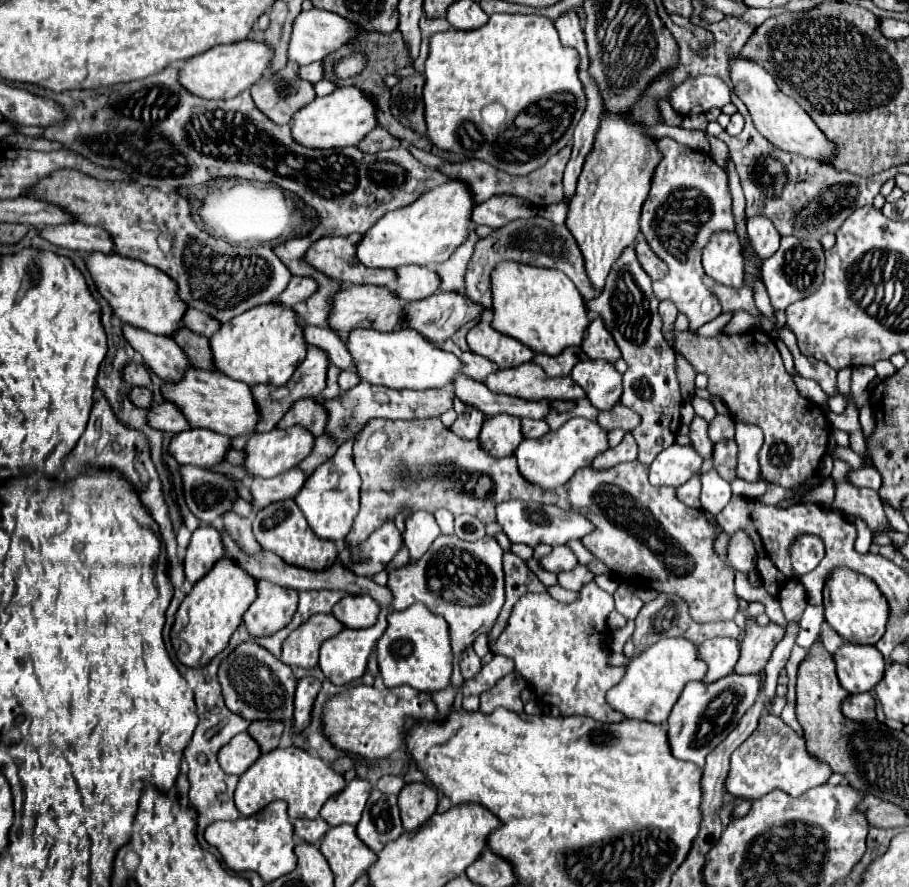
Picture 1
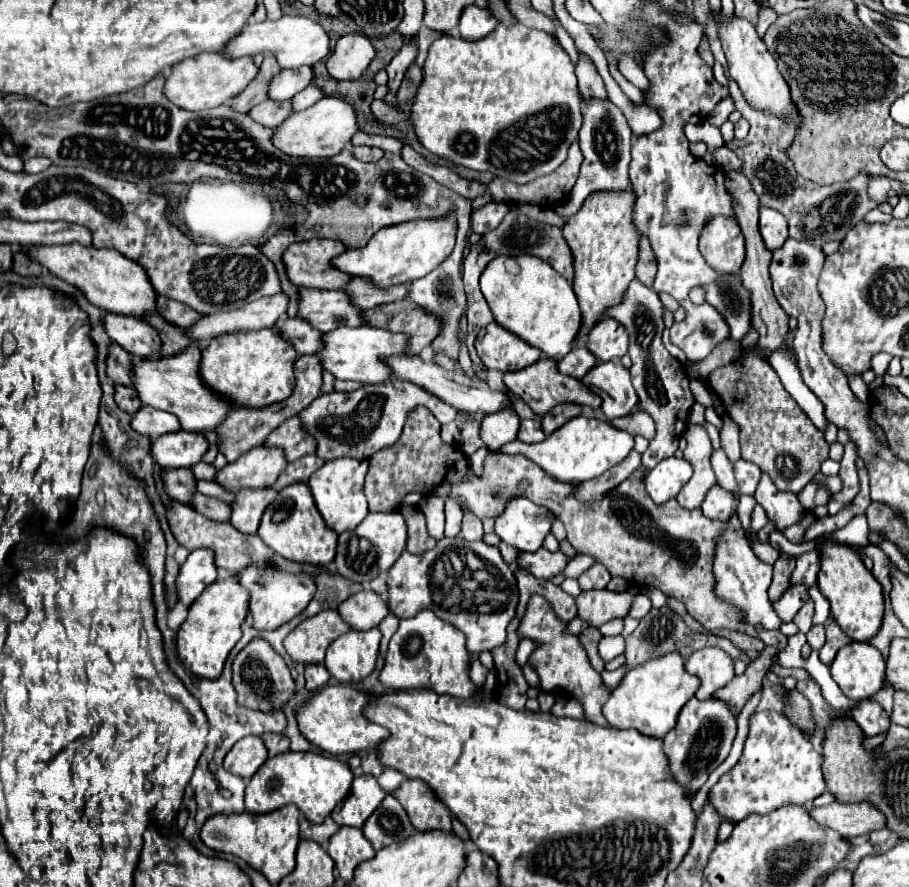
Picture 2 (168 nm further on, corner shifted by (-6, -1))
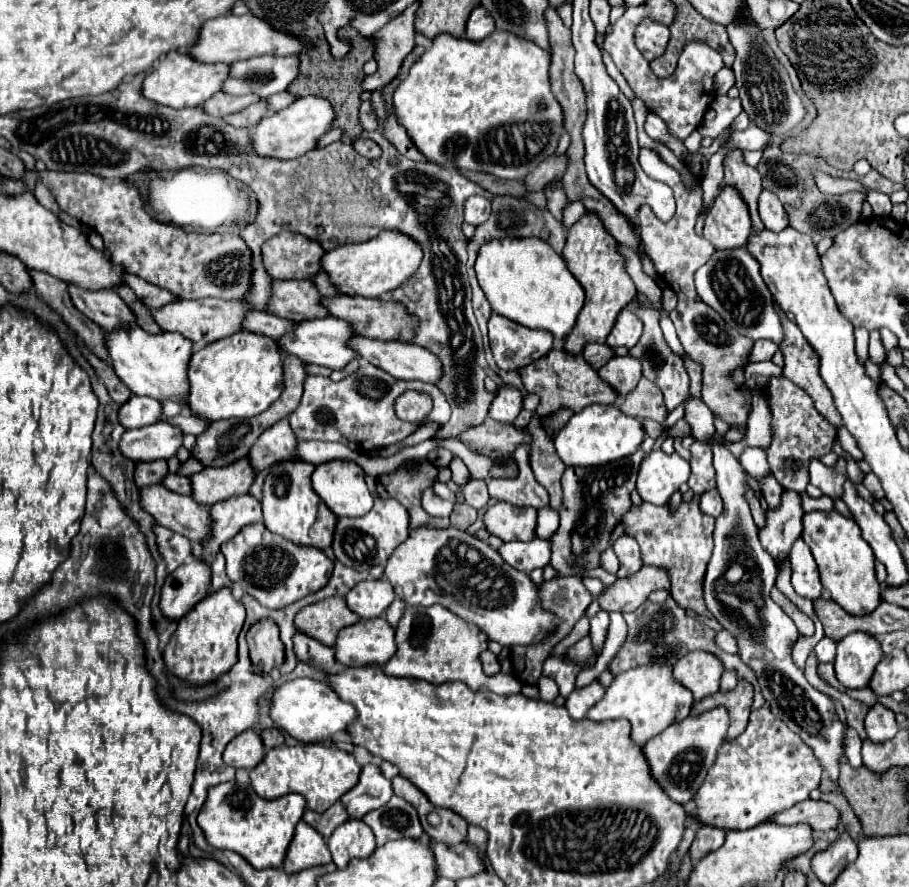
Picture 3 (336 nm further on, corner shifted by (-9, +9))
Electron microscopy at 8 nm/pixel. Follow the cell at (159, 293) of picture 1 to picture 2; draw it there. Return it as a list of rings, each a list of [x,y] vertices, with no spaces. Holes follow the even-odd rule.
[[[82,244],[44,246],[44,248],[28,246],[28,256],[30,260],[48,268],[56,278],[84,292],[88,302],[98,306],[100,310],[128,314],[136,318],[144,316],[146,312],[156,310],[156,292],[152,284],[148,282],[144,268],[140,268],[138,262],[132,262],[116,254],[116,250],[98,250],[94,246],[82,246]]]

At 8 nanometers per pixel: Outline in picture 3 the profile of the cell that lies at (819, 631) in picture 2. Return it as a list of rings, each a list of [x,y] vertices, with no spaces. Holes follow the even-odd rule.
[[[823,636],[819,640],[819,644],[815,646],[815,656],[819,662],[833,662],[835,660],[835,642],[827,636]]]

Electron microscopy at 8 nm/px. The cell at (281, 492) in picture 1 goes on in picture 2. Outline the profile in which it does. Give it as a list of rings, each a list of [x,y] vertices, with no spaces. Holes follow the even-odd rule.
[[[260,488],[260,490],[240,490],[230,504],[232,518],[230,524],[244,532],[244,534],[256,534],[260,518],[264,508],[274,500],[276,490],[272,488]]]

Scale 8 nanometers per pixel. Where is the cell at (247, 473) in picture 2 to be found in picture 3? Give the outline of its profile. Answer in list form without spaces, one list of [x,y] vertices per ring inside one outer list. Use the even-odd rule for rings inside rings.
[[[243,456],[231,464],[215,466],[215,468],[203,468],[201,472],[191,476],[193,488],[195,488],[195,500],[199,504],[215,504],[221,500],[227,500],[231,496],[247,494],[251,484],[257,478],[257,470],[251,466],[249,456]]]

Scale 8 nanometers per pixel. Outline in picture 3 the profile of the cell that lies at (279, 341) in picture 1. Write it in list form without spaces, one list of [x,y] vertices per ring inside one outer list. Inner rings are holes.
[[[243,330],[195,352],[187,376],[191,380],[187,404],[193,414],[211,422],[221,418],[251,418],[265,412],[283,392],[283,350],[277,340]]]

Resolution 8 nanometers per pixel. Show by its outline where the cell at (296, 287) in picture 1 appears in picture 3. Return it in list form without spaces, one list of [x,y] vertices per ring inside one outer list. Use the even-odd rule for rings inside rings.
[[[203,298],[203,300],[177,300],[171,302],[159,310],[153,310],[155,322],[167,330],[167,332],[179,332],[187,336],[197,350],[201,350],[205,344],[221,340],[225,336],[231,336],[241,330],[241,324],[245,316],[249,314],[249,302],[245,300],[215,300],[215,298]]]

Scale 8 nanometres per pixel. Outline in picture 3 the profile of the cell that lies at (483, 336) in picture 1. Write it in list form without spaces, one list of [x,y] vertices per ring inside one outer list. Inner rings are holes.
[[[491,314],[489,346],[501,370],[519,370],[553,348],[553,336],[545,330],[525,328],[505,316]]]

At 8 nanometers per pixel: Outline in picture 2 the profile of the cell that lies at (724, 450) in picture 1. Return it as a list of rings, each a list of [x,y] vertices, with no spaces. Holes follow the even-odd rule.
[[[740,458],[738,462],[734,462],[734,474],[736,474],[736,480],[738,480],[740,492],[748,494],[748,496],[754,496],[756,486],[760,482],[760,474],[762,474],[760,468],[756,464]]]

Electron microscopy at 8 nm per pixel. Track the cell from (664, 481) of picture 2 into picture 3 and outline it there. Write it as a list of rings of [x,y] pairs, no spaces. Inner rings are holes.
[[[663,450],[651,452],[643,458],[637,476],[637,490],[645,502],[663,506],[669,502],[673,492],[679,490],[689,478],[689,462],[679,454],[665,454]]]

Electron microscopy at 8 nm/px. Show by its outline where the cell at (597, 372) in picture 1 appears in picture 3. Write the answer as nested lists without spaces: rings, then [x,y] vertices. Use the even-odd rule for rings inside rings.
[[[613,356],[597,374],[613,386],[619,398],[625,398],[641,378],[641,364],[633,356]]]

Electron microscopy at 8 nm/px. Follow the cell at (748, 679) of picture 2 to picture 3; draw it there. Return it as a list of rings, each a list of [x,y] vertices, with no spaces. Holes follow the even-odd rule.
[[[739,680],[737,686],[729,692],[715,692],[713,696],[707,696],[699,702],[693,704],[693,712],[703,712],[707,708],[713,708],[715,704],[725,704],[725,708],[731,714],[731,724],[729,724],[729,734],[727,738],[735,738],[739,736],[745,728],[747,728],[747,720],[749,720],[749,712],[751,712],[751,704],[753,704],[753,686],[747,680]]]

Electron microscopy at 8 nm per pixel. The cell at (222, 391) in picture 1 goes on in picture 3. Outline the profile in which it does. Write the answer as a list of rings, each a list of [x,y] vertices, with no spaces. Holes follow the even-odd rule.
[[[123,326],[121,330],[107,334],[109,356],[113,358],[113,366],[117,376],[129,386],[133,394],[151,396],[157,400],[175,400],[179,404],[187,402],[189,396],[189,378],[187,378],[187,362],[193,354],[193,342],[177,332],[149,334],[139,326]]]

